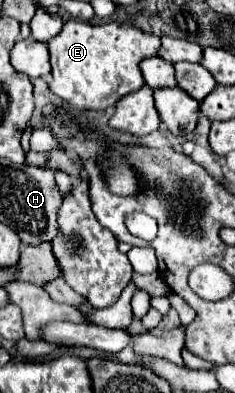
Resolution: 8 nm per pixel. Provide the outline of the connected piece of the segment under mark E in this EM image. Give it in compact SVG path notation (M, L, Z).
M69 20L63 24L63 30L47 42L51 52L51 66L53 66L53 80L49 88L53 94L57 94L59 98L63 98L65 102L69 102L79 110L105 110L109 106L115 106L119 98L145 86L145 80L139 70L139 62L147 56L155 56L159 50L159 42L161 42L159 36L145 34L131 24L111 22L111 24L91 26L85 22Z

